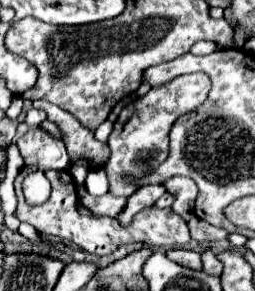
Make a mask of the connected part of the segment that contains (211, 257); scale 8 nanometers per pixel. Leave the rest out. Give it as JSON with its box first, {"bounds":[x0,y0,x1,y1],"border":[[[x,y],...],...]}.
{"bounds":[201,249,223,275],"border":[[[207,249],[201,257],[203,257],[203,271],[207,275],[219,275],[219,273],[223,273],[223,265],[221,265],[221,261],[217,259],[217,255],[211,249]]]}

